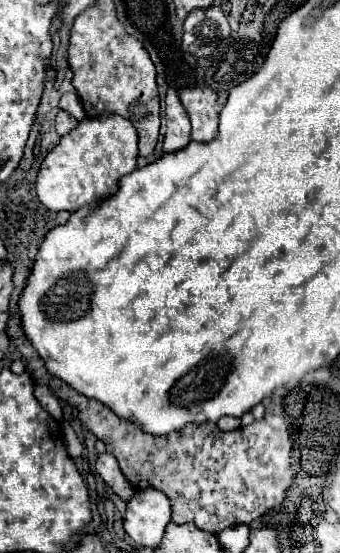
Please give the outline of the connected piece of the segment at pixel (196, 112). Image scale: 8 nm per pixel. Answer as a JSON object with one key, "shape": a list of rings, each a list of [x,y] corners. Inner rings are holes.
{"shape":[[[184,88],[180,90],[180,100],[190,116],[192,134],[196,142],[210,142],[218,134],[218,112],[216,112],[216,92],[210,88]]]}

